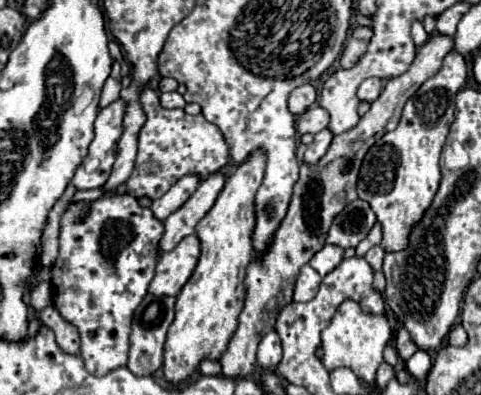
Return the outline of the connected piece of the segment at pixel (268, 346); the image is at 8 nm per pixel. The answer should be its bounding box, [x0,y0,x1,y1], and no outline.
[257,331,281,369]

